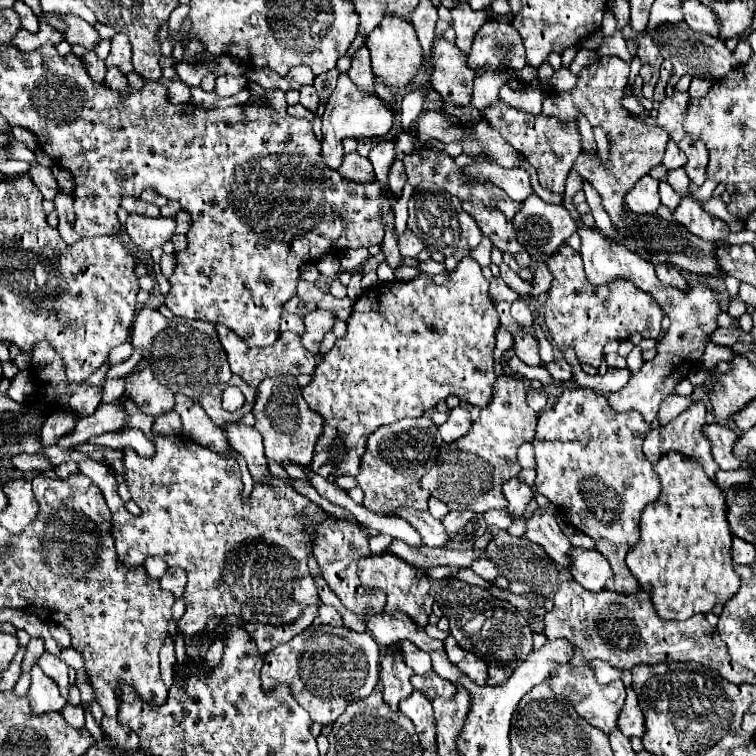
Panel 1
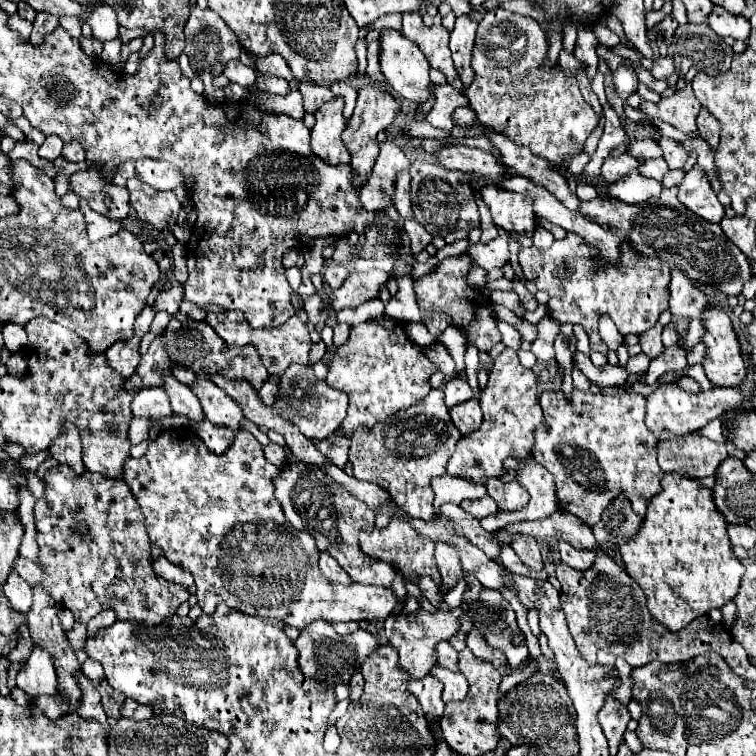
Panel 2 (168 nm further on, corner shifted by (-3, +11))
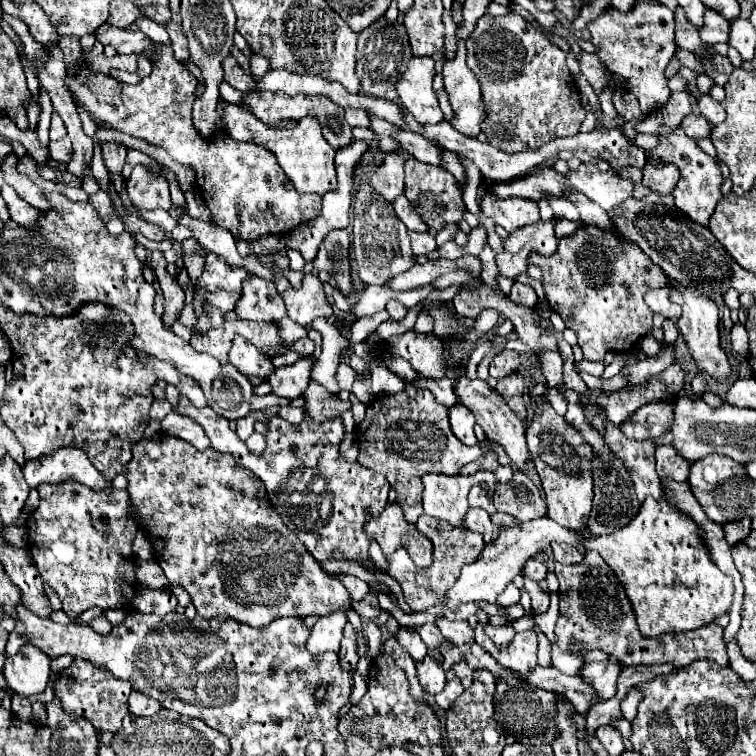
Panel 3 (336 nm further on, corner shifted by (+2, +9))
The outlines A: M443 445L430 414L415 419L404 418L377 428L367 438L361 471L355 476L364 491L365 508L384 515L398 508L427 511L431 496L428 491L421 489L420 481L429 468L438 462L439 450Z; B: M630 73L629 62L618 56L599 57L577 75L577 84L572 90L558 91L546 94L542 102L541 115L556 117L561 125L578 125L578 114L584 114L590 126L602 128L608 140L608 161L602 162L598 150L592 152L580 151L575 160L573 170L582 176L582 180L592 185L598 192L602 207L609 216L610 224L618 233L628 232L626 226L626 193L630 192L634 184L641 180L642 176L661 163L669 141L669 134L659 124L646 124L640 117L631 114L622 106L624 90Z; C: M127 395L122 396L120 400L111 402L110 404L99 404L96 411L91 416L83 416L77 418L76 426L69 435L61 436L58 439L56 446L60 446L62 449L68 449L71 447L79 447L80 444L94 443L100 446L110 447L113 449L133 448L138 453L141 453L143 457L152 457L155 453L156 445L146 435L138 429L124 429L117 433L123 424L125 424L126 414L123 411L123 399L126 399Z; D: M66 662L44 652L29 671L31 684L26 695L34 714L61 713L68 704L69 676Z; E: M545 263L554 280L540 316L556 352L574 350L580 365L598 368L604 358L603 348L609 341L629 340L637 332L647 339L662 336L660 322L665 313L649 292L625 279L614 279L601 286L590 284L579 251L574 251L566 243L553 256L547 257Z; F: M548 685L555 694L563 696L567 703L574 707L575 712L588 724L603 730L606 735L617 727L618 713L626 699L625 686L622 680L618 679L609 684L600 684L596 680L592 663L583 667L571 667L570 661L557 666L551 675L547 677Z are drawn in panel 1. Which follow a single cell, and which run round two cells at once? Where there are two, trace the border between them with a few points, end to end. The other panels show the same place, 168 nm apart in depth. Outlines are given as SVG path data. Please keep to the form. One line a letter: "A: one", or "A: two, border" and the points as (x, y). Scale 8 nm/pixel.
A: one
B: one
C: two, border (116, 431), (105, 431), (94, 437), (91, 441)
D: two, border (36, 665), (57, 685), (59, 692), (67, 702)
E: one
F: one

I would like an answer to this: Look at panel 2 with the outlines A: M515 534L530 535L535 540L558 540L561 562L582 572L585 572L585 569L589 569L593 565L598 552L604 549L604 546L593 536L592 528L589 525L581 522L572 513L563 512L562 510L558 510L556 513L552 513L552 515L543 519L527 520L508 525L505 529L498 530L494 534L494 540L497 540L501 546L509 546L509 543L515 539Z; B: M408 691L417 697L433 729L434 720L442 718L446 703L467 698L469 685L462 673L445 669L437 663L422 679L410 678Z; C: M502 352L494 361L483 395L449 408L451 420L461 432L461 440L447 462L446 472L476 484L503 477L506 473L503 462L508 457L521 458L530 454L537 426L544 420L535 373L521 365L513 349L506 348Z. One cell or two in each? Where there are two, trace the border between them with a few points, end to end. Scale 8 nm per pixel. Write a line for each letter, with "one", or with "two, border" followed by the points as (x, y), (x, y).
A: two, border (559, 541), (564, 540), (576, 548), (586, 548), (597, 552)
B: two, border (429, 672), (441, 681), (443, 685), (441, 697), (445, 703)
C: two, border (478, 399), (482, 420), (474, 430), (461, 436)

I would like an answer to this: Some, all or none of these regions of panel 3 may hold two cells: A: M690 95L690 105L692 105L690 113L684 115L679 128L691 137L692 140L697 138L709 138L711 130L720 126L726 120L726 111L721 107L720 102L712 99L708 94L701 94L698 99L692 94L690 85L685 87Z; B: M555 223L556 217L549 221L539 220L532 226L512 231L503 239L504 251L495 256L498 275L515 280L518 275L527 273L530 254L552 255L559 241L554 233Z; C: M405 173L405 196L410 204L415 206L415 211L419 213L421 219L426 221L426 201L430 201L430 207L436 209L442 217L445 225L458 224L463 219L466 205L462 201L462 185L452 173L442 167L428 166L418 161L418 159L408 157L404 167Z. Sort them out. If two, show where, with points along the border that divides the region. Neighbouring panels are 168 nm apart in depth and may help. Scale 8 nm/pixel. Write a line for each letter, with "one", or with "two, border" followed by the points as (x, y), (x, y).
A: two, border (697, 99), (697, 108), (711, 129)
B: one
C: one

